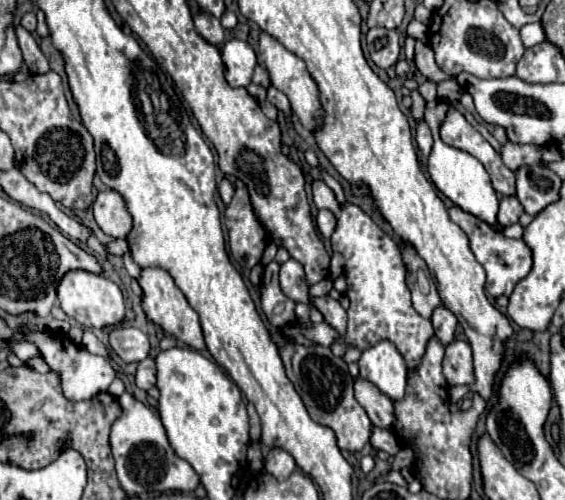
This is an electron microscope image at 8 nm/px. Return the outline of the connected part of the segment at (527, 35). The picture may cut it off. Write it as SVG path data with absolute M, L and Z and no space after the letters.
M529 23L521 29L521 39L523 39L523 45L525 47L533 47L537 43L543 43L545 41L545 31L541 27L541 23Z

